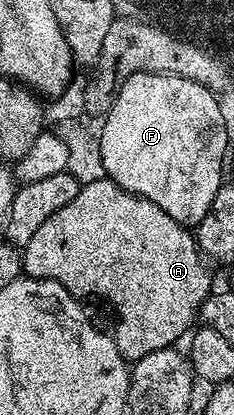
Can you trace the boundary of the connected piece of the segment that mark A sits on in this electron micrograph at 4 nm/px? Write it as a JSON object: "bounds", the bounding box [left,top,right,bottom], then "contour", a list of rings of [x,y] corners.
{"bounds":[21,179,212,362],"contour":[[[101,179],[87,184],[85,181],[68,206],[60,206],[52,218],[44,218],[40,230],[36,230],[21,249],[22,270],[27,276],[60,282],[73,296],[99,296],[107,300],[118,315],[118,325],[112,329],[116,346],[128,362],[133,362],[144,358],[144,354],[152,354],[152,350],[177,345],[177,340],[195,327],[202,303],[212,291],[211,265],[198,251],[195,233],[187,225],[164,214],[156,202],[124,191],[112,179]]]}

